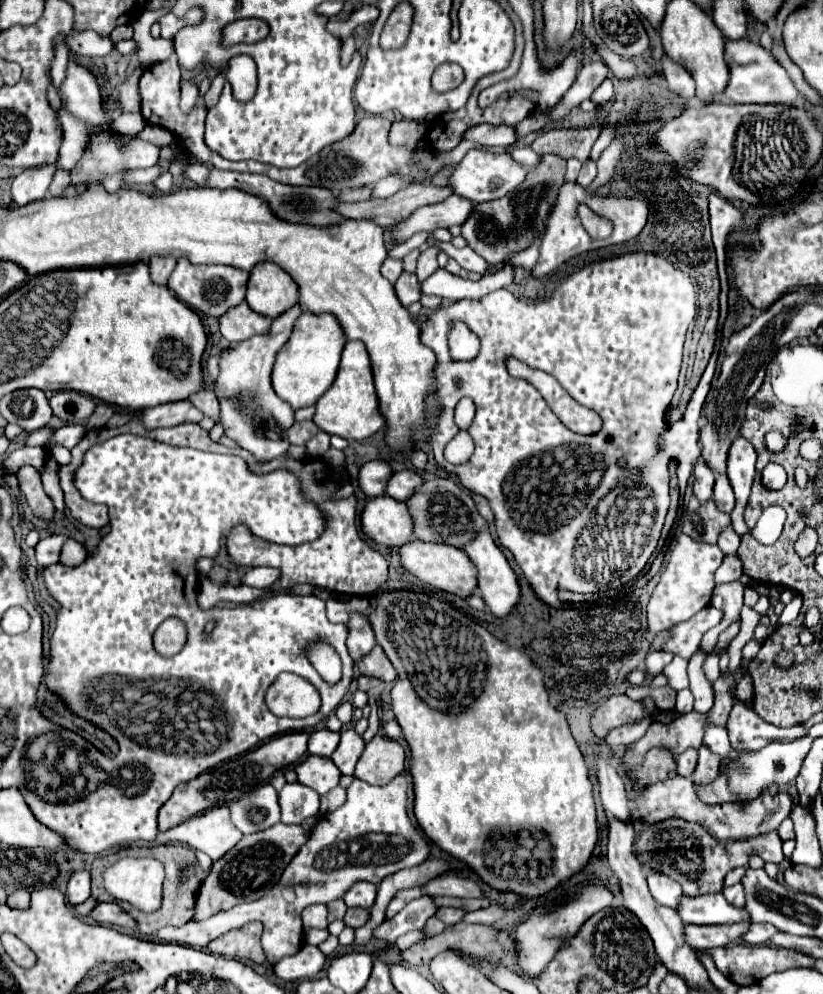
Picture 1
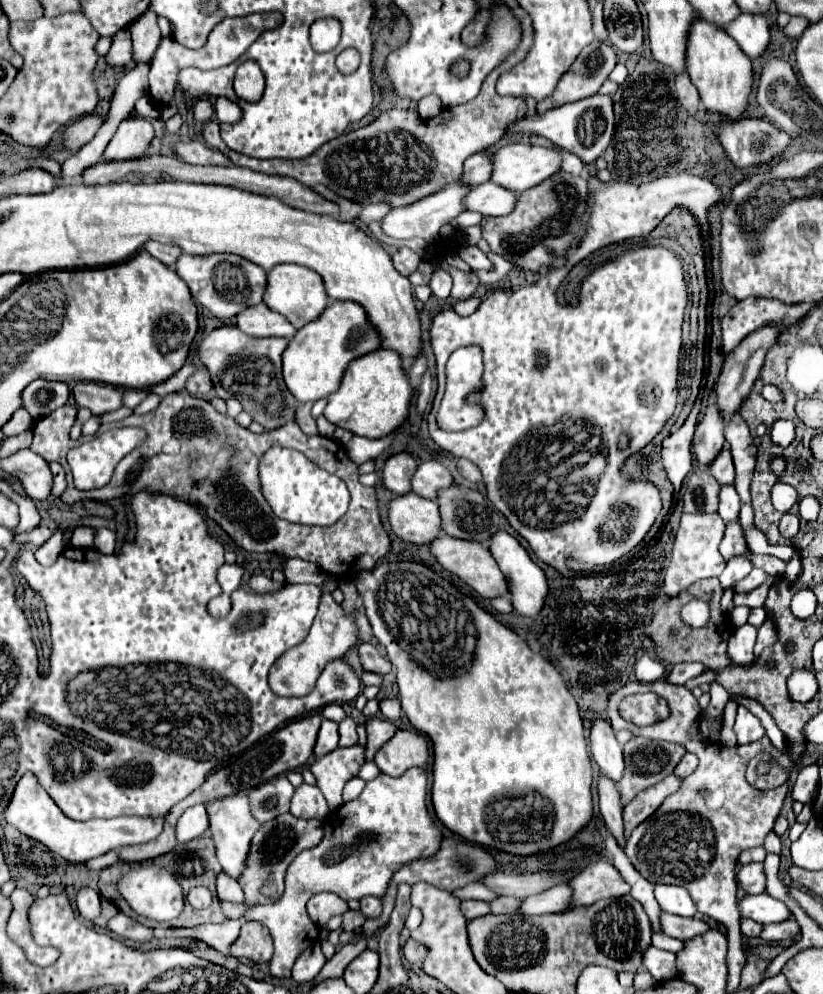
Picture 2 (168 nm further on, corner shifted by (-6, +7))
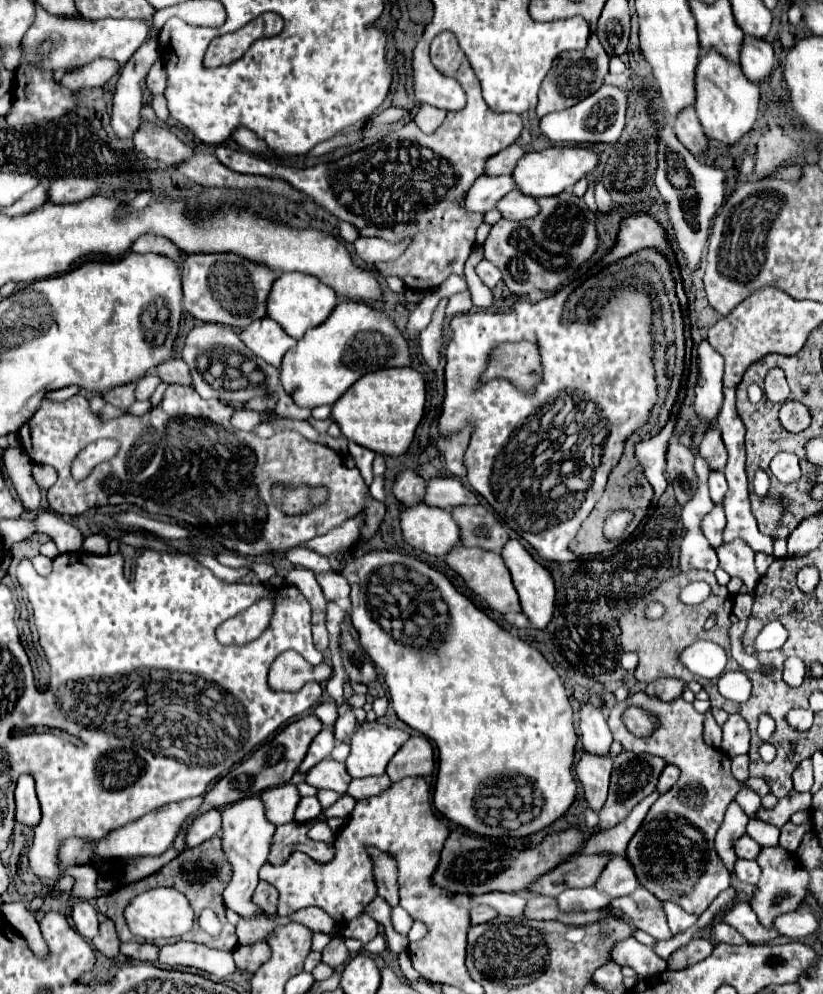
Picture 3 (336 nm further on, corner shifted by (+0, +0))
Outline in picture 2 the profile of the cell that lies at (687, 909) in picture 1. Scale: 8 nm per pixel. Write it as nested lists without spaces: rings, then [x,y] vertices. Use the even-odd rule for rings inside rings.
[[[765,892],[757,894],[757,896],[753,896],[753,894],[745,896],[739,902],[739,912],[741,912],[741,916],[747,916],[759,924],[785,922],[785,920],[793,918],[791,910],[783,902],[775,900],[773,896],[765,894]]]

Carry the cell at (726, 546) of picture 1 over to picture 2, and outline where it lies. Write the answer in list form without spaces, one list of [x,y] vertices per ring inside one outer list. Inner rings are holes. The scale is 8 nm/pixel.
[[[723,484],[719,492],[719,516],[727,520],[739,520],[739,494],[733,484]]]

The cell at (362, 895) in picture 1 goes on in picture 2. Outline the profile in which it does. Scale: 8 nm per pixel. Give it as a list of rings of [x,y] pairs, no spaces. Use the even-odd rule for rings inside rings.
[[[367,896],[361,900],[361,914],[365,918],[379,918],[383,912],[383,906],[381,906],[381,900],[379,898],[373,898],[373,896]]]

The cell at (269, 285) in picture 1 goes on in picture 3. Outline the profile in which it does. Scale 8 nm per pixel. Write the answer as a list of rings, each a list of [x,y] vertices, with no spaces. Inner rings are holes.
[[[293,271],[293,273],[281,273],[275,279],[273,291],[269,293],[269,299],[267,299],[267,315],[275,319],[285,329],[287,335],[301,339],[307,329],[323,323],[335,305],[337,305],[337,295],[329,285],[321,283],[313,275]]]

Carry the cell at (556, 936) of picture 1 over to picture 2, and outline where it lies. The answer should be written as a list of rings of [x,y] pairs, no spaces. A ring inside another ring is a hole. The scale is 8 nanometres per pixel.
[[[607,860],[589,864],[569,884],[575,890],[573,906],[591,906],[591,902],[595,900],[625,896],[631,892],[631,886],[623,880],[619,870]]]

